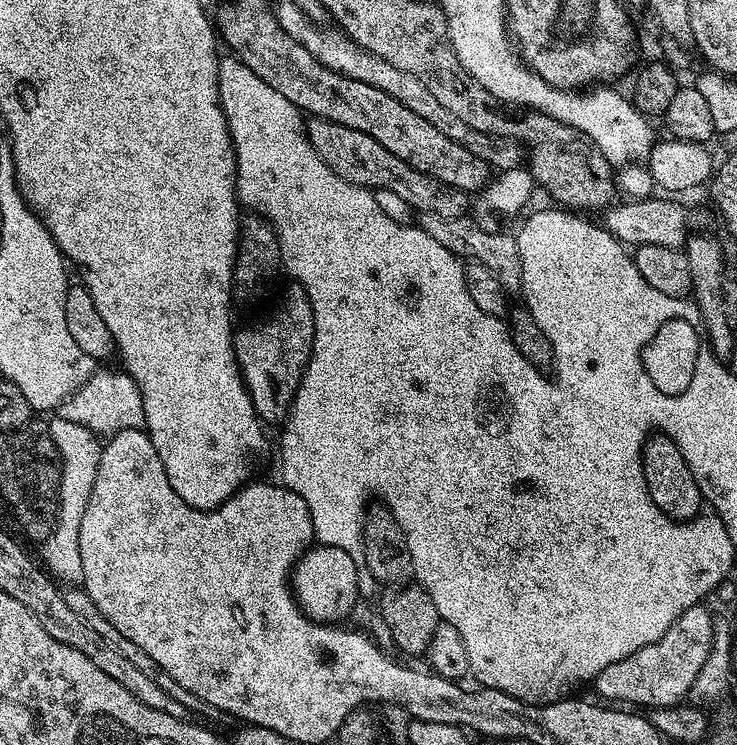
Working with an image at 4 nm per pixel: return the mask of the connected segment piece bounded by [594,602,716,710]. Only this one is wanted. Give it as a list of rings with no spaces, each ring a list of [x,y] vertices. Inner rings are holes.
[[[707,603],[690,604],[679,619],[673,621],[670,630],[650,646],[627,656],[622,662],[609,668],[595,681],[594,687],[601,701],[615,702],[620,706],[641,704],[644,710],[675,708],[683,696],[692,691],[698,672],[711,656],[714,642],[714,612],[707,608]],[[617,700],[617,701],[616,701]]]

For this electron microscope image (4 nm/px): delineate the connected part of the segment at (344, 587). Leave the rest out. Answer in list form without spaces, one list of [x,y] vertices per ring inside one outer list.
[[[325,544],[313,546],[304,553],[302,562],[297,563],[290,576],[290,587],[297,604],[304,614],[314,622],[335,625],[344,622],[356,608],[357,574],[350,554],[341,548],[331,548]]]

